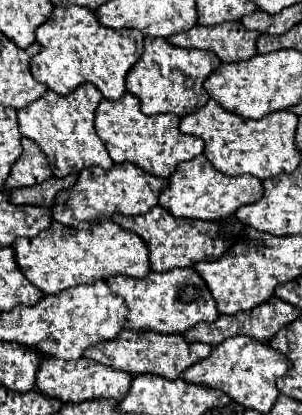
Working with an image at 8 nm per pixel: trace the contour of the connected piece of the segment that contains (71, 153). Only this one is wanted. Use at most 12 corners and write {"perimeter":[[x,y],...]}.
{"perimeter":[[85,82],[17,112],[57,178],[113,168]]}

